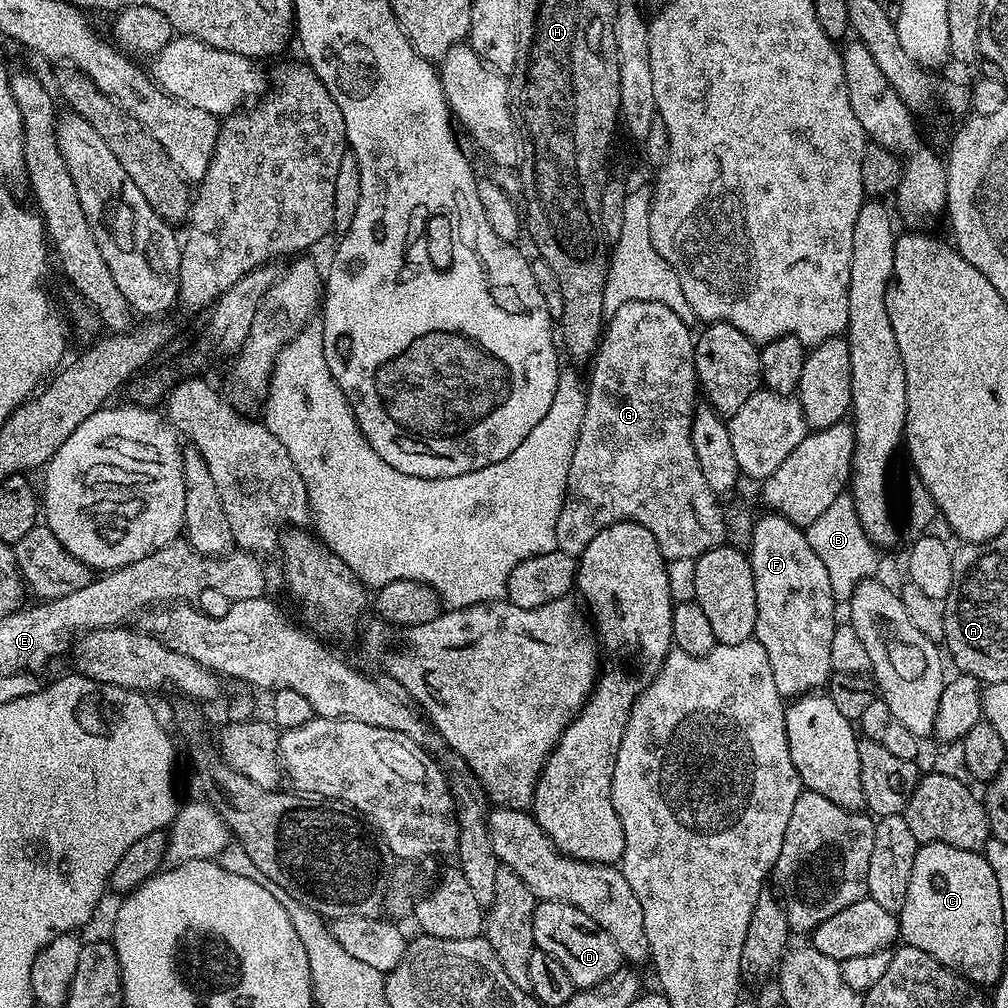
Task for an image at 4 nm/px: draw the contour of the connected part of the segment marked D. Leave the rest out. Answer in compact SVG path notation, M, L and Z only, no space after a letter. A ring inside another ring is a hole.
M557 900L539 901L533 911L533 936L535 947L557 959L566 968L577 989L607 985L621 971L622 957L618 946L614 946L614 938L610 938L610 934L606 934L594 918L586 918L582 910L569 904Z

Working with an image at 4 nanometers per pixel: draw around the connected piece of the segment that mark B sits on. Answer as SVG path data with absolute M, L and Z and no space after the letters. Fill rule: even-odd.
M845 494L834 498L833 504L814 522L807 525L808 541L814 546L814 554L818 554L822 566L826 566L826 574L830 577L830 590L834 590L834 598L838 602L846 602L862 581L875 577L876 567L880 560L876 557L877 545L862 530L862 522L856 513L856 503L851 495Z

